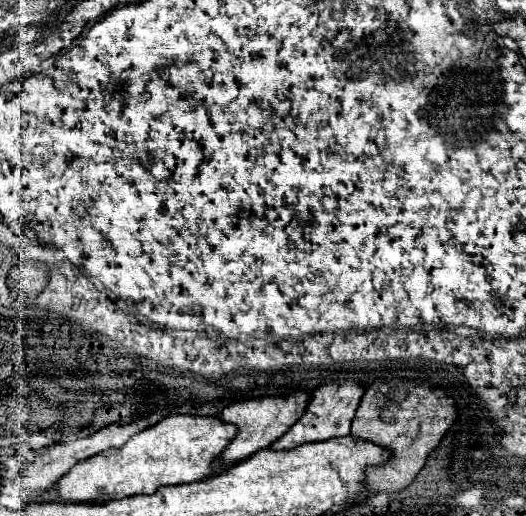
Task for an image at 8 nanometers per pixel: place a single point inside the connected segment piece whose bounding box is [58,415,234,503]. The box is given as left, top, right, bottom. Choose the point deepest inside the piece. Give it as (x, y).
(179, 449)

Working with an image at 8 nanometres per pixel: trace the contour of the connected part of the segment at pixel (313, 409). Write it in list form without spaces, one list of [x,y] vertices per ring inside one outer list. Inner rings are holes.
[[[334,381],[334,383],[326,383],[326,385],[318,387],[310,397],[304,415],[294,423],[294,427],[286,435],[282,435],[272,445],[272,449],[294,449],[302,443],[310,443],[316,439],[332,439],[332,437],[348,435],[350,423],[352,423],[352,417],[356,413],[362,393],[364,393],[364,389],[352,381]]]

